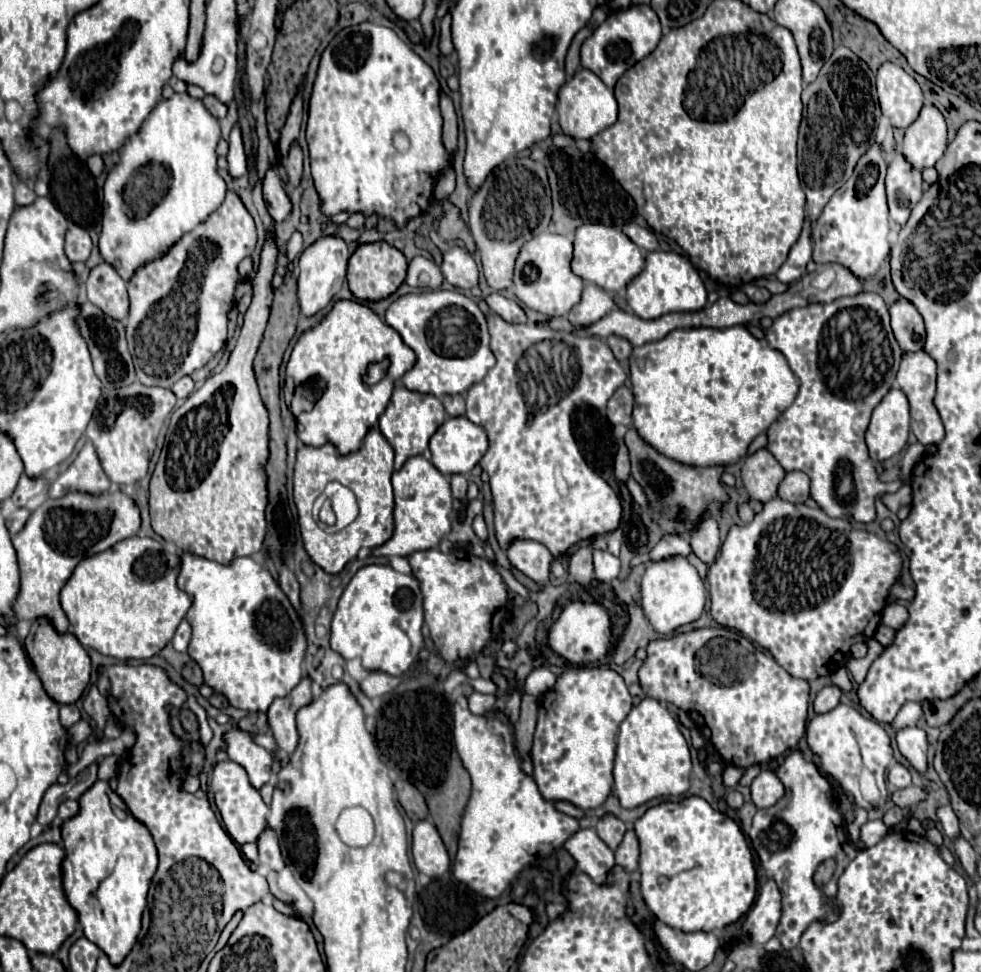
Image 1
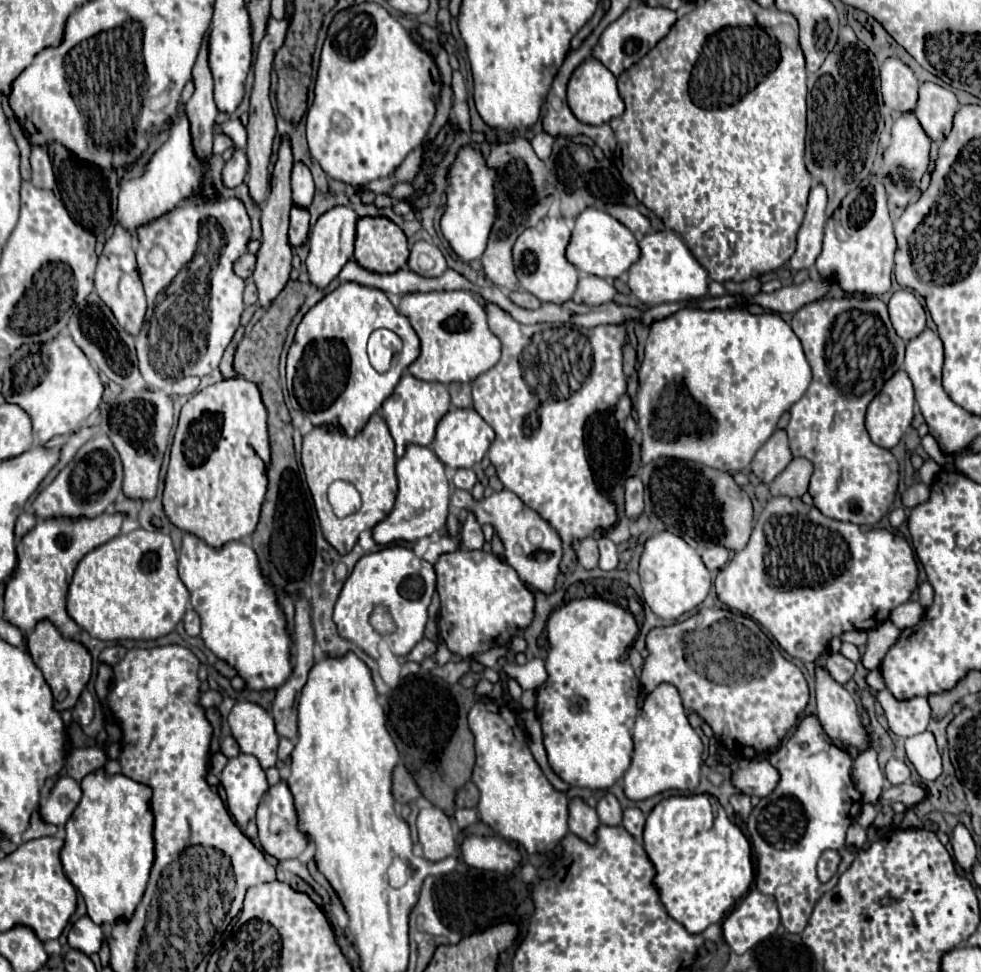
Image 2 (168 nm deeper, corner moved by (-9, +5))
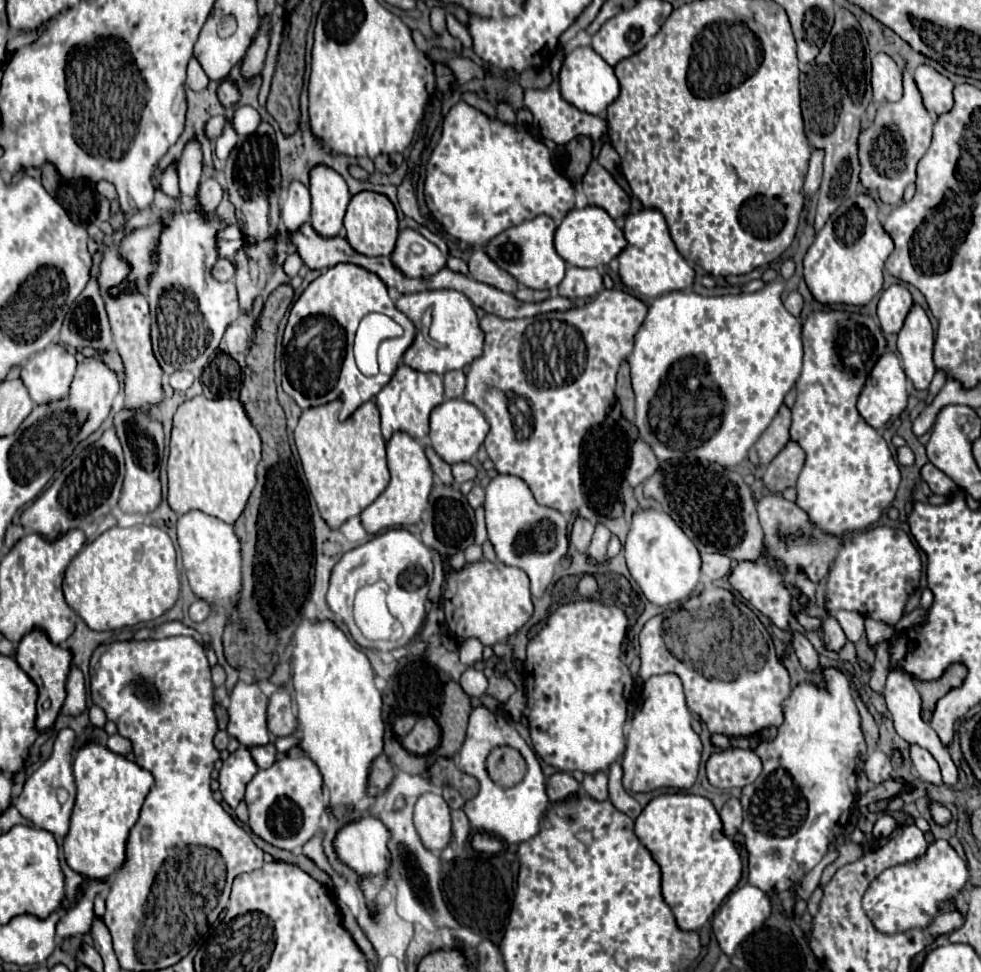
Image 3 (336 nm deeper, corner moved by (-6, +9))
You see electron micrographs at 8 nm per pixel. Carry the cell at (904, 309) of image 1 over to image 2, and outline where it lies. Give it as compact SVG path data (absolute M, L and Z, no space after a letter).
M904 289L896 291L888 301L888 313L894 331L904 341L914 339L918 333L926 329L926 313L912 291L904 291Z

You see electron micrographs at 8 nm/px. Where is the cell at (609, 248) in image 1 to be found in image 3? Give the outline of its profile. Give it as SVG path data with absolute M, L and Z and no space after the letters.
M589 205L583 209L571 209L563 223L555 231L555 249L557 253L575 267L599 267L609 265L623 249L627 247L627 239L617 223L609 217L609 213L601 207Z

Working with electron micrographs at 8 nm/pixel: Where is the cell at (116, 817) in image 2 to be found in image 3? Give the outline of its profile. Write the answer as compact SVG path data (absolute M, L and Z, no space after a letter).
M97 743L79 749L73 761L73 773L77 801L71 813L69 833L63 841L65 861L75 873L89 881L111 881L111 875L125 865L129 831L139 819L153 777L133 761L127 761L123 755L111 753Z

